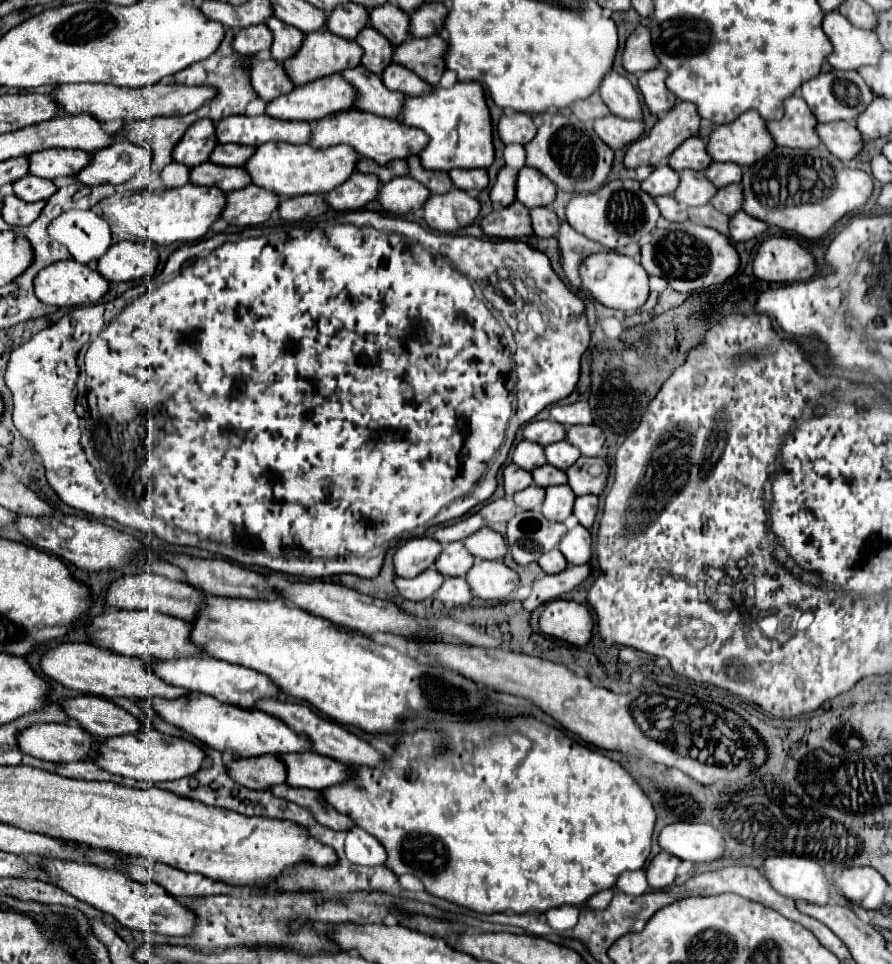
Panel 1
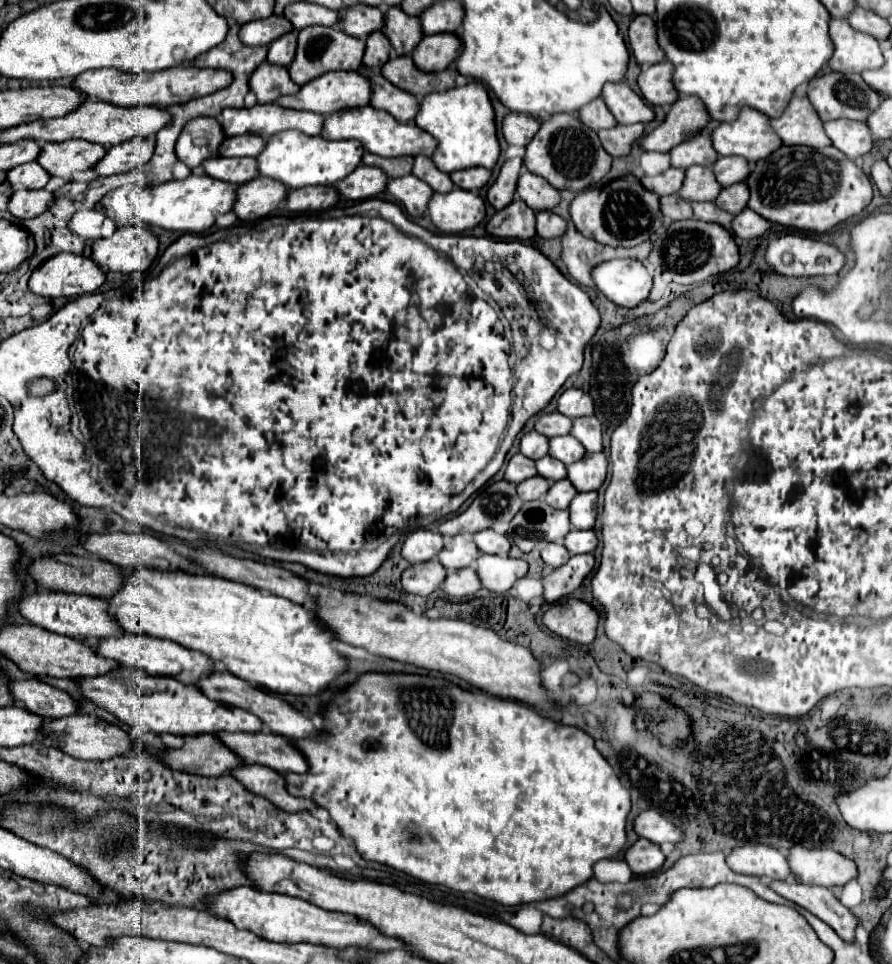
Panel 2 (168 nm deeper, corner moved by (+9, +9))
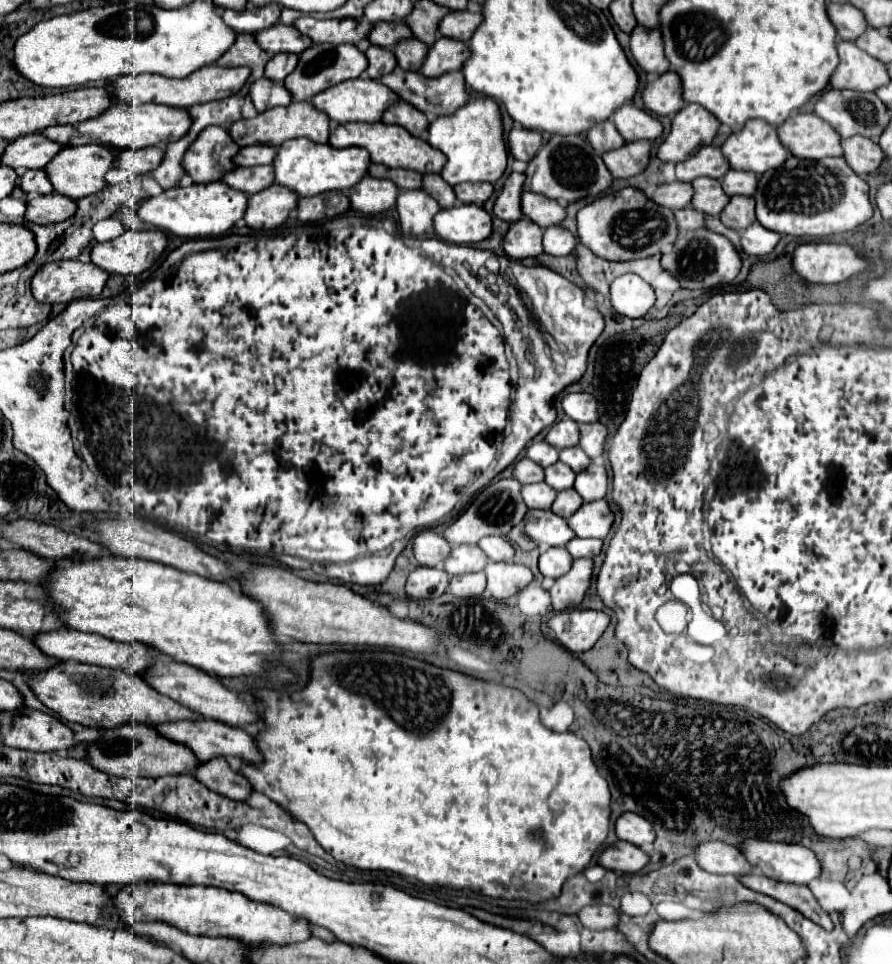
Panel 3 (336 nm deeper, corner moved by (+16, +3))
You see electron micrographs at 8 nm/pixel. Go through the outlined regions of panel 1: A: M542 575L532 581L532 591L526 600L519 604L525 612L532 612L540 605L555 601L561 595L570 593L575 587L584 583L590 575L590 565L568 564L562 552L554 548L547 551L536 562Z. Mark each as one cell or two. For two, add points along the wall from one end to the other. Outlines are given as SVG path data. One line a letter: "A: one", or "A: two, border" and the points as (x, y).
A: two, border (569, 564), (559, 572), (542, 573)

